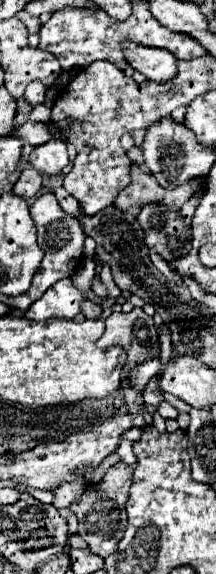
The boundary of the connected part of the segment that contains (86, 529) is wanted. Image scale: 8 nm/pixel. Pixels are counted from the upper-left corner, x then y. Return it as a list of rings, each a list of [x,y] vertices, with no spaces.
[[[124,462],[114,464],[102,482],[92,484],[86,488],[86,492],[82,494],[80,502],[72,506],[72,512],[78,518],[78,534],[88,542],[90,552],[98,554],[100,558],[106,558],[110,554],[114,554],[118,550],[118,542],[124,536],[124,528],[126,528],[126,500],[128,500],[128,490],[132,484],[132,472],[134,466],[128,466]]]

